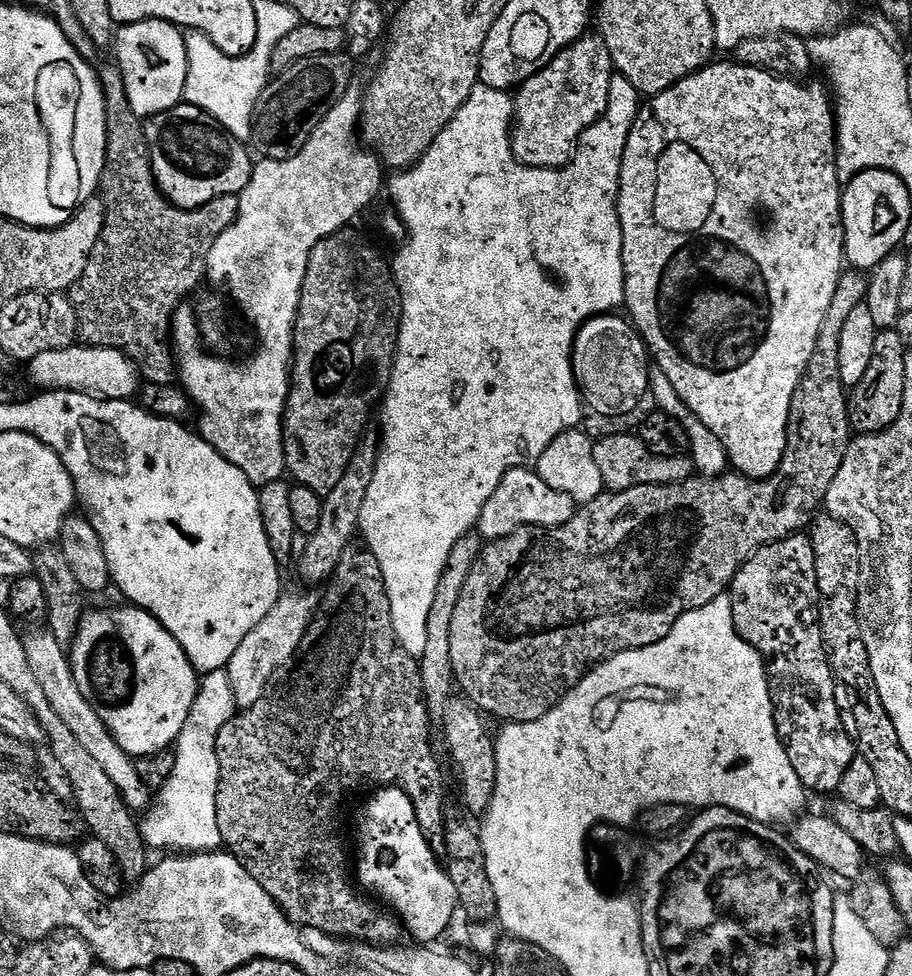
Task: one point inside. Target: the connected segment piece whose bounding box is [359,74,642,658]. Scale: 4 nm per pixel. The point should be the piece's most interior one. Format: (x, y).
(504, 264)

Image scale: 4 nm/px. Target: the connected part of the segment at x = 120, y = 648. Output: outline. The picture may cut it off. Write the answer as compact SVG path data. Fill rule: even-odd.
M135 606L123 607L89 611L78 626L70 659L74 682L78 682L78 690L82 690L86 702L90 702L98 718L102 718L118 746L122 746L128 756L141 758L167 748L169 751L175 745L182 726L186 726L186 714L190 714L190 706L194 706L201 677L182 646L178 646L174 637L149 612Z

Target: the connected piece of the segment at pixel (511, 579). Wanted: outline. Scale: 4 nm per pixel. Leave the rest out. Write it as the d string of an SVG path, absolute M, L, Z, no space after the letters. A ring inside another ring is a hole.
M848 270L841 275L838 290L834 290L834 299L830 302L830 310L826 310L826 318L822 318L822 330L818 330L814 354L810 354L804 377L801 378L798 390L790 402L788 449L773 476L766 480L751 480L735 470L729 470L723 476L693 478L681 484L634 486L625 492L605 490L598 498L583 505L573 520L560 528L519 528L514 530L514 534L485 543L474 570L470 570L470 578L466 578L466 586L462 586L462 598L458 598L458 607L454 609L454 622L450 622L450 662L454 666L459 691L471 700L485 717L493 716L494 719L500 720L499 722L510 724L525 724L550 714L550 710L554 710L554 706L562 702L565 694L574 690L581 678L593 668L597 668L602 661L614 658L619 652L629 652L635 648L654 646L654 642L662 642L662 638L666 638L666 634L674 630L678 618L682 618L690 610L706 606L714 598L725 595L740 567L759 548L784 540L787 536L803 533L813 523L830 490L830 482L834 482L834 474L838 474L838 466L842 466L842 458L846 458L848 445L854 439L852 424L848 421L848 392L842 382L838 363L838 338L842 338L842 326L846 318L850 318L850 310L865 303L867 295L868 281L863 271Z

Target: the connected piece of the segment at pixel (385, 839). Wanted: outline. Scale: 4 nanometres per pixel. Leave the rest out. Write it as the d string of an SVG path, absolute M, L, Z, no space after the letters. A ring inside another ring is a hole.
M381 787L380 792L364 808L360 816L360 861L355 861L354 876L359 887L365 893L371 894L383 906L391 910L404 925L407 935L413 936L413 941L428 946L445 935L450 926L450 918L458 906L458 894L454 890L454 882L450 882L447 867L436 861L432 853L429 837L418 826L418 818L414 810L414 802L401 788Z

